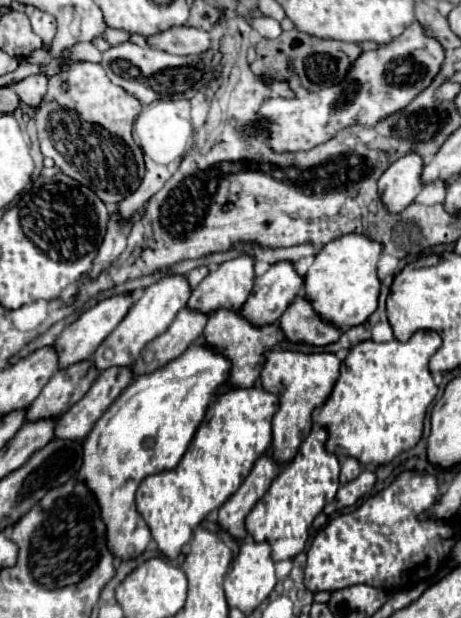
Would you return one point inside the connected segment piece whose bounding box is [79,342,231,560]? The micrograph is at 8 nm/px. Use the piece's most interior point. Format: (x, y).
(147, 429)

